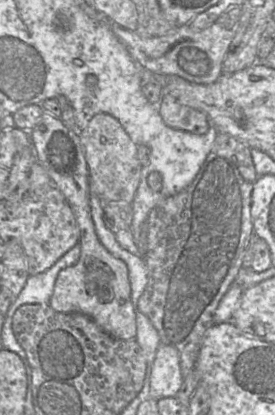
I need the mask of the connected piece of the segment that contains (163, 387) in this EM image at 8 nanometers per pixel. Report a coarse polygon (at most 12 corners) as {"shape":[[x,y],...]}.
{"shape":[[161,343],[149,396],[175,397],[183,381],[178,350]]}

